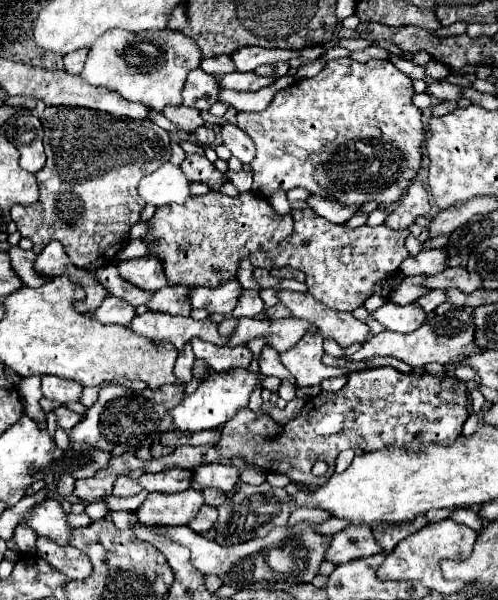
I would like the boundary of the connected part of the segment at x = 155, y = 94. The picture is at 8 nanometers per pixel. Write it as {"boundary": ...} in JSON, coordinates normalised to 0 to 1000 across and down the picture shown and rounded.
{"boundary":[[[243,48],[215,52],[203,58],[187,82],[179,85],[175,105],[163,118],[163,128],[191,145],[215,145],[235,152],[255,168],[275,168],[319,185],[331,175],[363,175],[363,148],[380,118],[396,115],[404,105],[404,85],[396,75],[359,52],[283,52],[259,55]]]}

